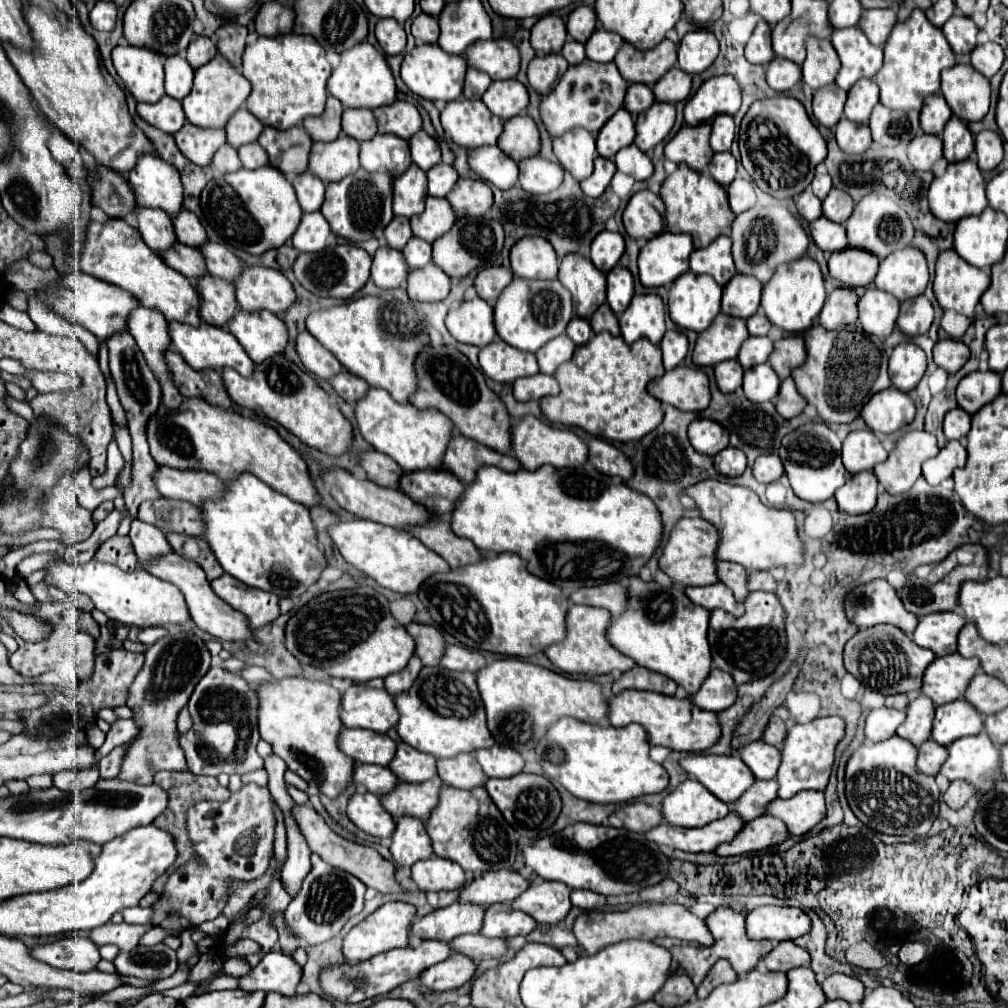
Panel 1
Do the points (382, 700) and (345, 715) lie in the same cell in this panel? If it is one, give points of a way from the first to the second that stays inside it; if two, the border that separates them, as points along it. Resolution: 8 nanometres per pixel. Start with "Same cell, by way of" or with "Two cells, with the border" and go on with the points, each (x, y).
Same cell, by way of (364, 713)

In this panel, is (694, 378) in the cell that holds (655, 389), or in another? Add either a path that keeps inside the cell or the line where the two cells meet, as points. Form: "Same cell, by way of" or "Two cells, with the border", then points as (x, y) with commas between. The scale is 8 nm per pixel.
Same cell, by way of (678, 389)

